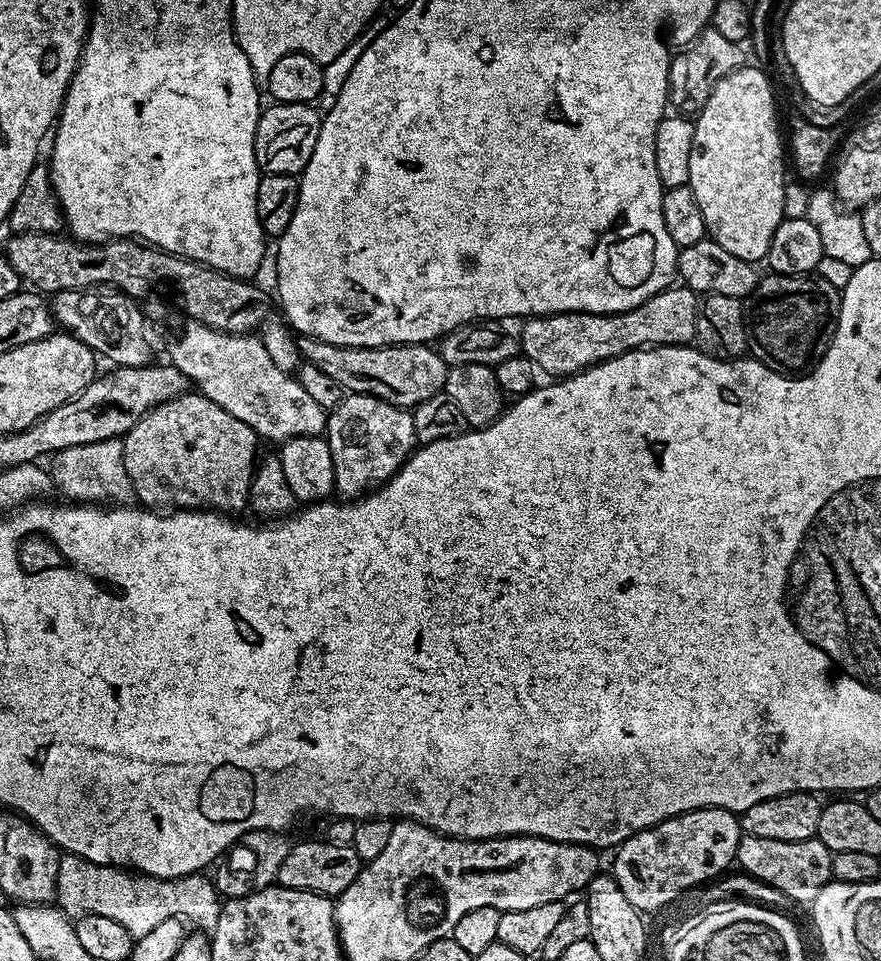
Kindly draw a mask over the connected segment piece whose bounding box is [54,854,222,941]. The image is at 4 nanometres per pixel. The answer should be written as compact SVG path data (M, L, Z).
M61 855L56 879L55 903L73 917L102 914L119 922L132 935L133 941L150 934L166 918L187 918L195 906L209 908L219 914L222 897L207 875L180 876L176 880L159 880L135 870L113 868L110 864L95 864L81 856Z

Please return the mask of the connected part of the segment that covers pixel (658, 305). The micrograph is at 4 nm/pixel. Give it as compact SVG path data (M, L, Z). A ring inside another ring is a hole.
M673 286L625 312L563 312L534 316L525 319L524 329L519 329L520 351L536 363L541 373L549 372L552 375L549 377L575 376L592 364L633 352L635 348L657 344L691 345L696 339L699 305L697 293L683 286Z

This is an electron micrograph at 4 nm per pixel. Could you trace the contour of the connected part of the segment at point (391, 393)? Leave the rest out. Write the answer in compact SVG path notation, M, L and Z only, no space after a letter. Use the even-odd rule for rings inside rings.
M296 336L296 345L307 363L318 366L322 374L334 378L348 394L382 398L399 408L413 409L444 391L448 364L439 351L428 344L388 344L385 348L347 348L322 342L313 336Z

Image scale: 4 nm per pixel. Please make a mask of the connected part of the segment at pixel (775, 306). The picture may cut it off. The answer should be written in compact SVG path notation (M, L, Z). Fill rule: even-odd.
M815 274L761 275L756 289L744 304L751 359L786 376L811 372L832 345L832 336L840 317L840 294L841 289L830 286L830 282Z

